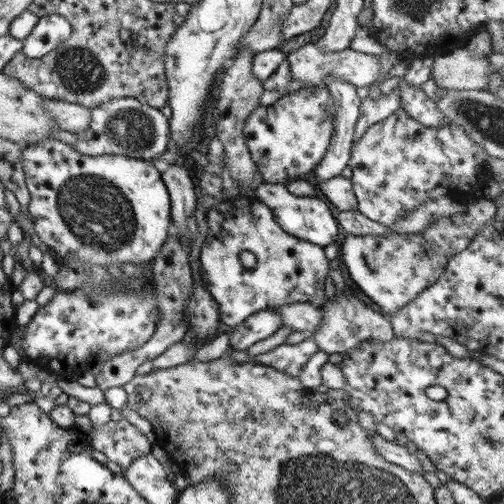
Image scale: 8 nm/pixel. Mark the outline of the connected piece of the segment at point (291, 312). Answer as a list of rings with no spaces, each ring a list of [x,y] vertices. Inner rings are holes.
[[[310,303],[284,304],[272,310],[280,316],[281,326],[288,326],[291,331],[304,331],[310,335],[321,324],[321,308],[313,307]]]

